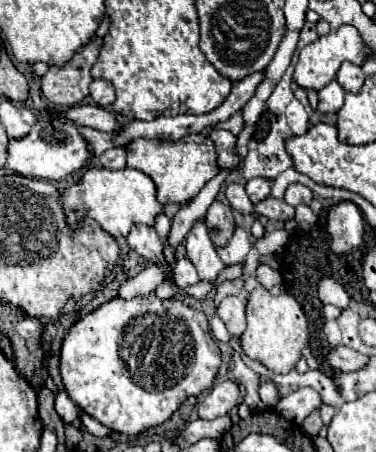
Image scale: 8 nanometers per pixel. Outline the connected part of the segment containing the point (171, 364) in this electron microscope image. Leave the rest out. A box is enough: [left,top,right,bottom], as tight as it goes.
[61,293,221,435]

